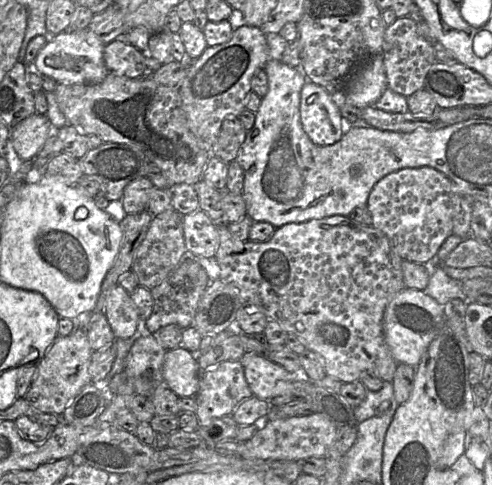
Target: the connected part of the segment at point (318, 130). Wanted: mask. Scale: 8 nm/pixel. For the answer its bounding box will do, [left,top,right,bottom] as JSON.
[300,78,343,145]

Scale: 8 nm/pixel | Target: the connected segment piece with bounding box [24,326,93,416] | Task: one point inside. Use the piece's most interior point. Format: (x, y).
(64, 370)

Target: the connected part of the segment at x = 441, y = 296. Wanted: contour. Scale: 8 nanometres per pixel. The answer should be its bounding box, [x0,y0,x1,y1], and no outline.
[423,263,465,306]

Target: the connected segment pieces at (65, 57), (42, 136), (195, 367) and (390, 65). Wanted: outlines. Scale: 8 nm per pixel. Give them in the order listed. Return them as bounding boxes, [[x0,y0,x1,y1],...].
[[33,28,109,84],[9,113,53,162],[164,345,201,397],[382,17,437,97]]

